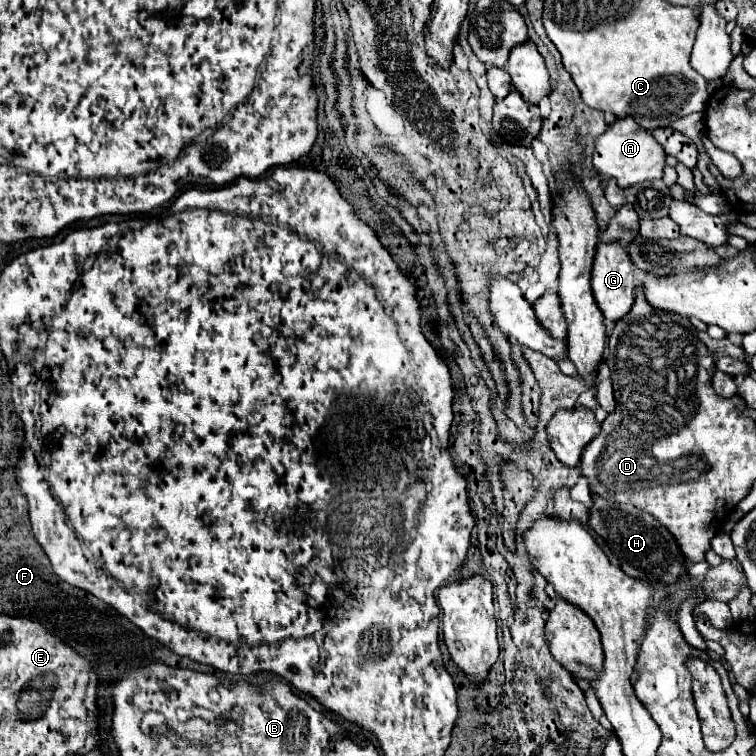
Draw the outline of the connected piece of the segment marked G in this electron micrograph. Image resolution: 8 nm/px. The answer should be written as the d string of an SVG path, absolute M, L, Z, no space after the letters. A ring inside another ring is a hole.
M599 244L597 254L595 254L595 264L593 264L593 294L595 300L607 320L619 320L623 318L633 304L633 292L635 292L635 266L627 254L627 250L621 244Z

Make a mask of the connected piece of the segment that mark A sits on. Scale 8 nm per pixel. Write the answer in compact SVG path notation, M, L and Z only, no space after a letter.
M627 116L627 118L619 118L613 126L609 126L607 132L595 142L593 166L597 172L613 176L621 188L629 188L633 184L663 176L665 150L651 136L651 132L639 128L639 124L631 116Z

